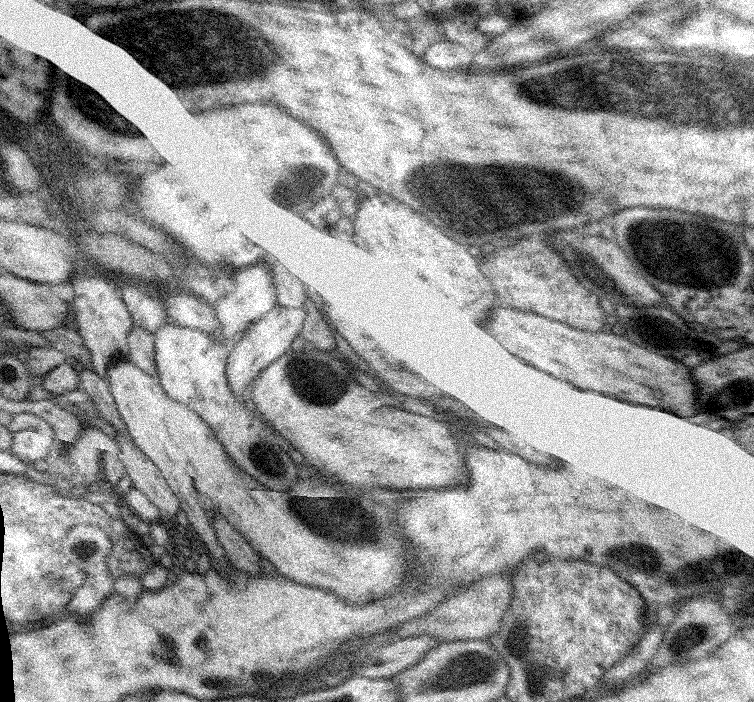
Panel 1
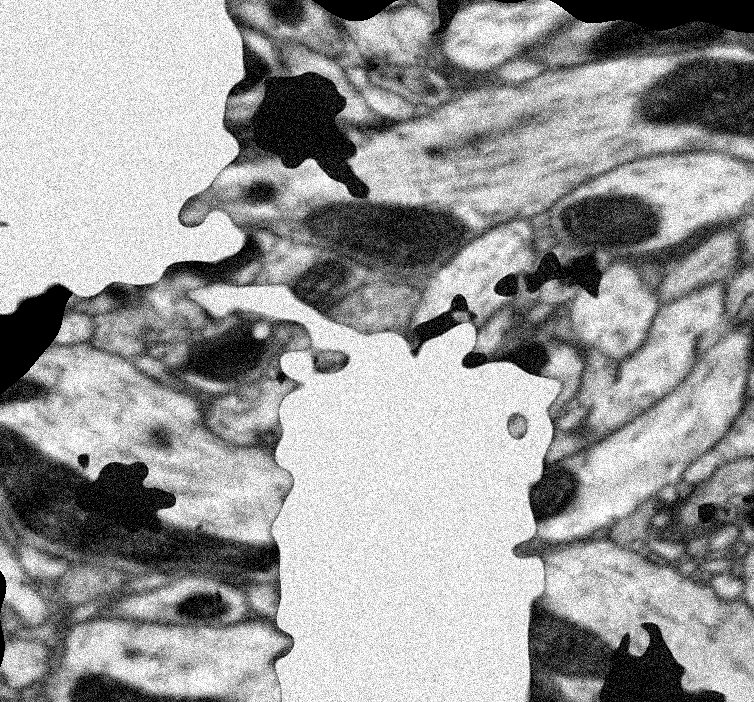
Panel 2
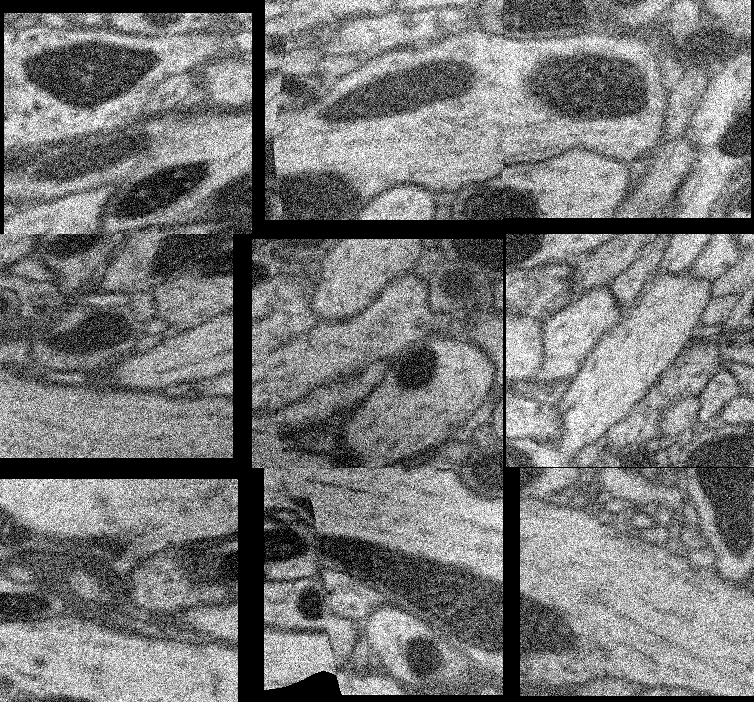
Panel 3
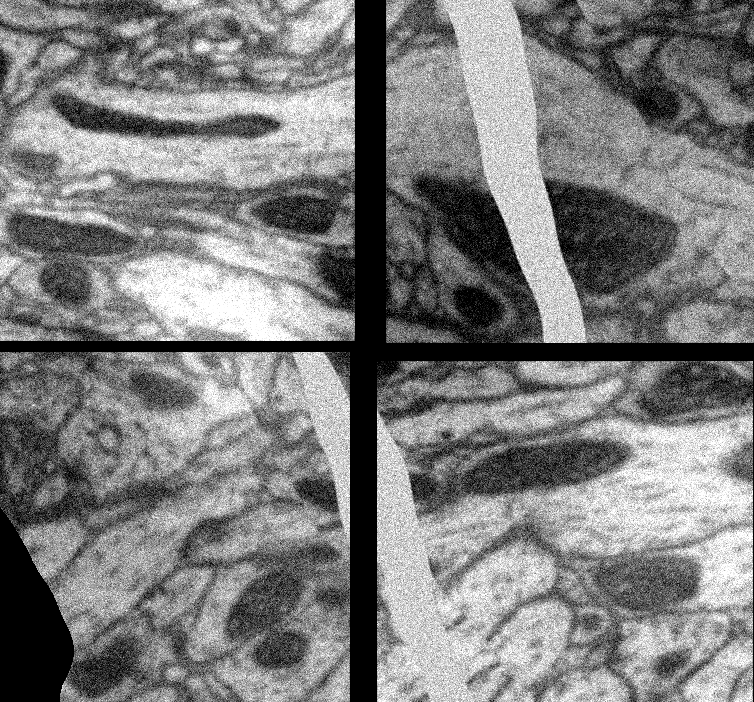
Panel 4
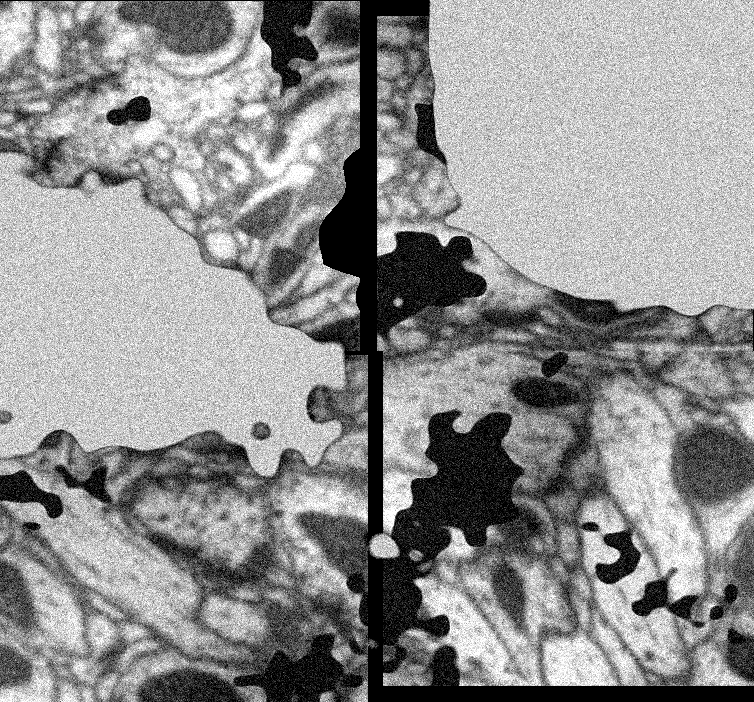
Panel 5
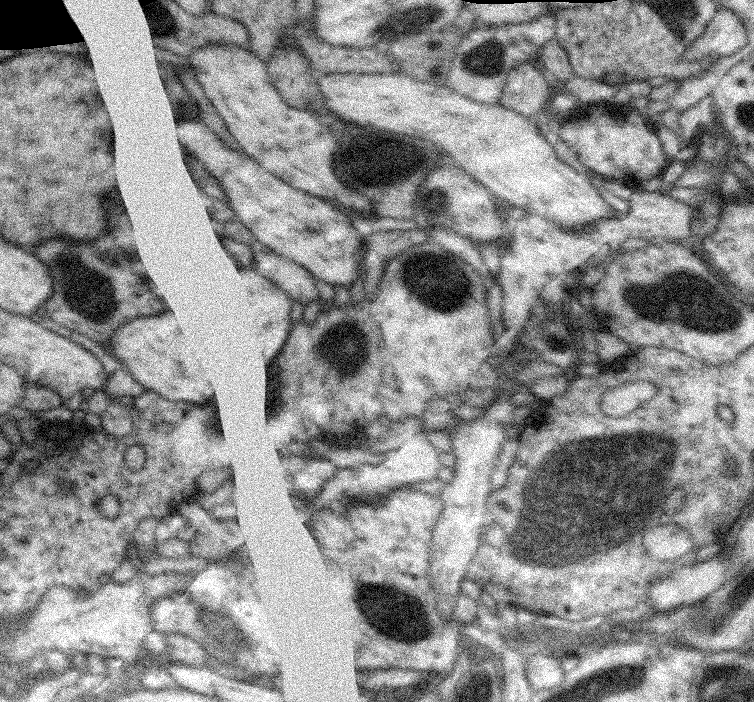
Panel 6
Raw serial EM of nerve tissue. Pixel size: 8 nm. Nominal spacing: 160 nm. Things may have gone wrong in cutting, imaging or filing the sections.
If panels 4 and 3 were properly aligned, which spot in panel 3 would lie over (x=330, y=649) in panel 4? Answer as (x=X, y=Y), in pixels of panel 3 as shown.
(x=307, y=312)

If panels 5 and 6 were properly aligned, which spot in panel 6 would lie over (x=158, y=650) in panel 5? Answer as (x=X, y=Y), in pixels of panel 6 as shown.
(x=636, y=250)

